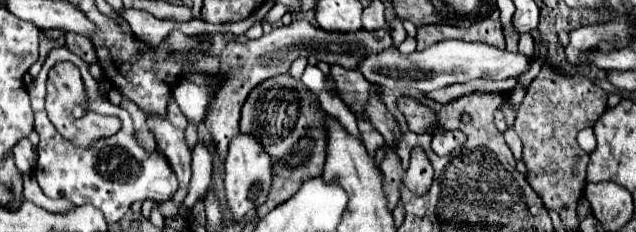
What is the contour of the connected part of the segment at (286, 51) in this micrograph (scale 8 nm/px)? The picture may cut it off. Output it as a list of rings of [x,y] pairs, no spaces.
[[[294,19],[288,27],[272,29],[270,33],[262,35],[260,39],[248,39],[246,35],[230,35],[230,33],[228,35],[209,35],[212,47],[208,51],[222,59],[220,69],[224,71],[224,81],[226,81],[226,83],[220,83],[218,93],[210,101],[210,111],[208,111],[208,119],[206,119],[206,123],[210,127],[210,135],[212,135],[212,145],[214,145],[220,161],[224,161],[224,157],[228,153],[230,139],[234,135],[238,135],[240,109],[242,109],[248,93],[258,83],[262,83],[264,79],[286,73],[296,57],[314,55],[328,65],[340,65],[344,69],[356,69],[358,63],[364,57],[392,47],[388,23],[384,23],[384,27],[378,29],[378,31],[362,29],[362,31],[356,31],[356,33],[338,33],[338,31],[328,33],[328,31],[322,31],[320,27],[310,25],[306,19],[300,19],[300,21]]]

